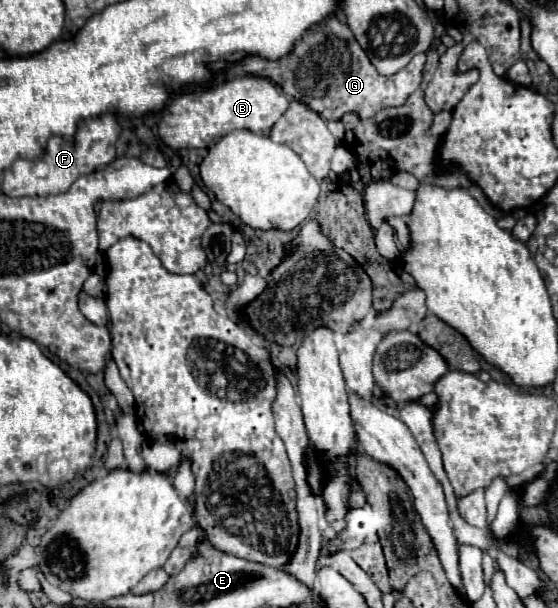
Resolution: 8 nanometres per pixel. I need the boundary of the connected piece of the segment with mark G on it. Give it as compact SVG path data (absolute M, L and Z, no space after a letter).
M326 17L324 21L312 25L310 31L296 41L294 49L280 59L272 61L260 55L248 55L236 63L216 61L216 63L210 63L208 67L212 73L222 73L226 69L230 71L244 69L250 75L266 77L278 83L286 95L310 105L310 109L320 113L324 119L338 121L342 119L344 113L350 113L350 111L360 115L362 119L368 119L368 117L374 117L374 113L378 113L380 109L404 105L406 99L422 83L424 61L426 61L426 55L416 53L404 69L400 69L390 77L382 77L376 73L374 65L358 45L350 27L338 21L338 17Z

